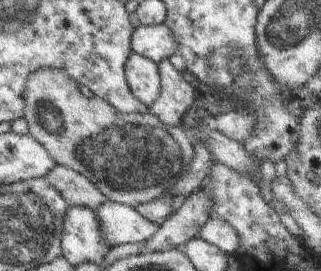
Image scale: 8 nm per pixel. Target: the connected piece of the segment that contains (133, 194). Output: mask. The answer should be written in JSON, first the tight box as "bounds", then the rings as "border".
{"bounds":[23,69,194,208],"border":[[[39,69],[34,73],[29,73],[26,80],[26,87],[24,90],[24,116],[23,118],[27,121],[29,135],[31,135],[47,152],[52,156],[52,159],[57,165],[63,165],[67,168],[77,171],[84,177],[87,177],[93,184],[97,185],[97,188],[108,198],[109,201],[114,203],[121,203],[122,205],[129,205],[134,208],[141,203],[146,203],[147,201],[159,198],[164,192],[169,192],[173,182],[179,178],[180,174],[183,174],[189,164],[191,164],[192,156],[194,153],[194,148],[192,145],[191,135],[179,128],[165,126],[159,118],[157,118],[152,113],[147,113],[144,115],[129,113],[128,115],[119,112],[114,106],[111,106],[105,100],[99,97],[87,98],[81,91],[78,90],[78,82],[73,80],[73,78],[68,77],[64,74],[62,70],[59,69]]]}

